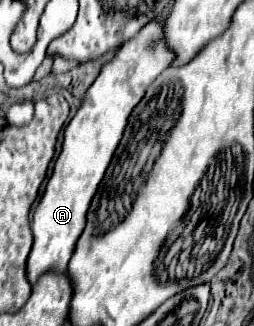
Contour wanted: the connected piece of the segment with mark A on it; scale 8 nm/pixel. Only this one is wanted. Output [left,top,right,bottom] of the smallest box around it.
[26,19,174,285]

